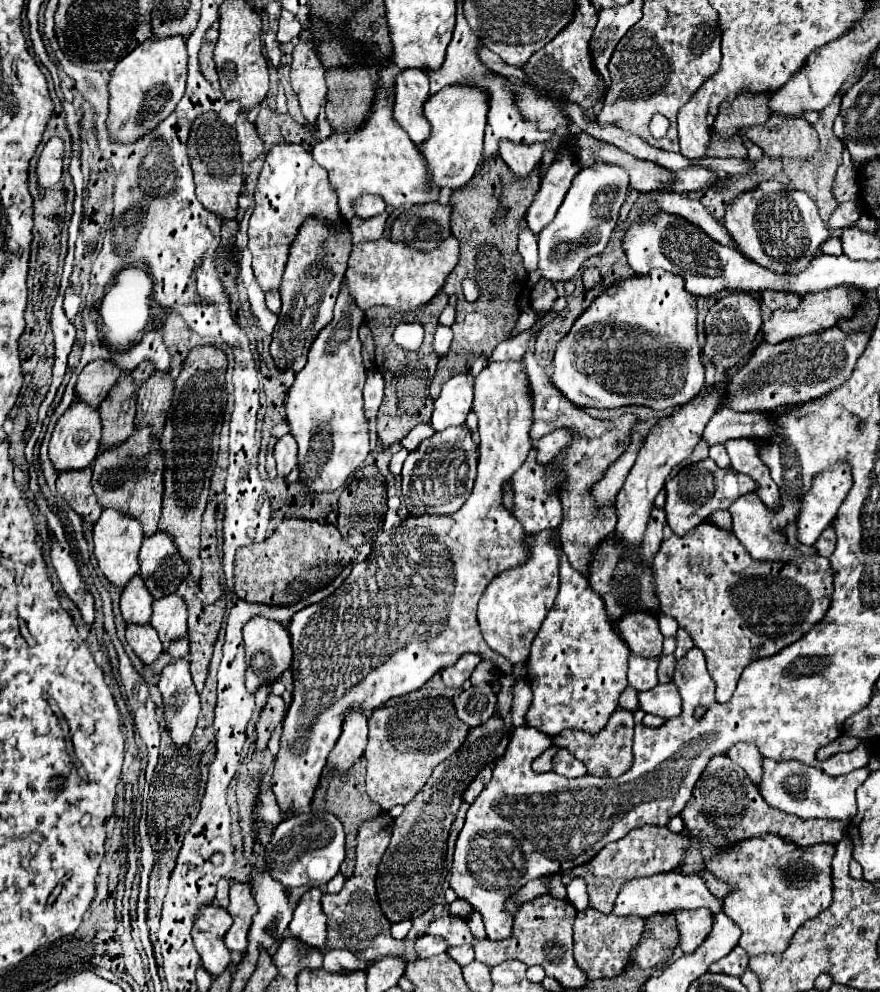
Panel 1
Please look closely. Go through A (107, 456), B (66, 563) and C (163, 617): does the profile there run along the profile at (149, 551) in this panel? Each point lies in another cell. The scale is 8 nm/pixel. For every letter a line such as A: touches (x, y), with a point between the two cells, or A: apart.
A: touches (151, 534)
B: apart
C: touches (164, 596)

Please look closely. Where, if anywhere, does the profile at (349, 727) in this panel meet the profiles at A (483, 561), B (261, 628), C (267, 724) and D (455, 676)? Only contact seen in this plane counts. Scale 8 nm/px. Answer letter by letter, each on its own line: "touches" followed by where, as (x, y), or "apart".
A: touches (341, 729)
B: apart
C: apart
D: apart

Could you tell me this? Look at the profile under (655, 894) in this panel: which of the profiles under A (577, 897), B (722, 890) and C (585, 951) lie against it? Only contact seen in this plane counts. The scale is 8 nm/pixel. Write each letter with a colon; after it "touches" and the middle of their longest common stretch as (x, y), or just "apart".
A: apart
B: touches (709, 889)
C: touches (628, 915)

